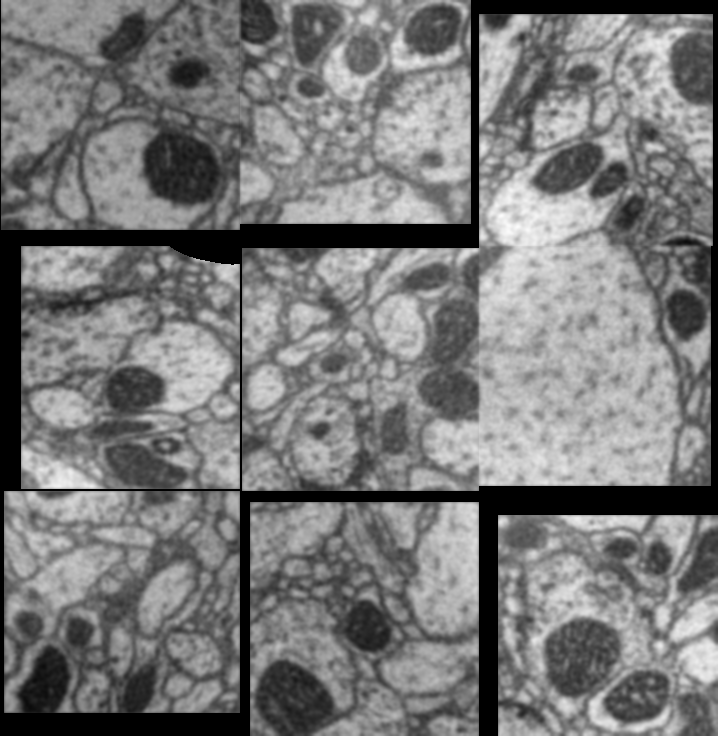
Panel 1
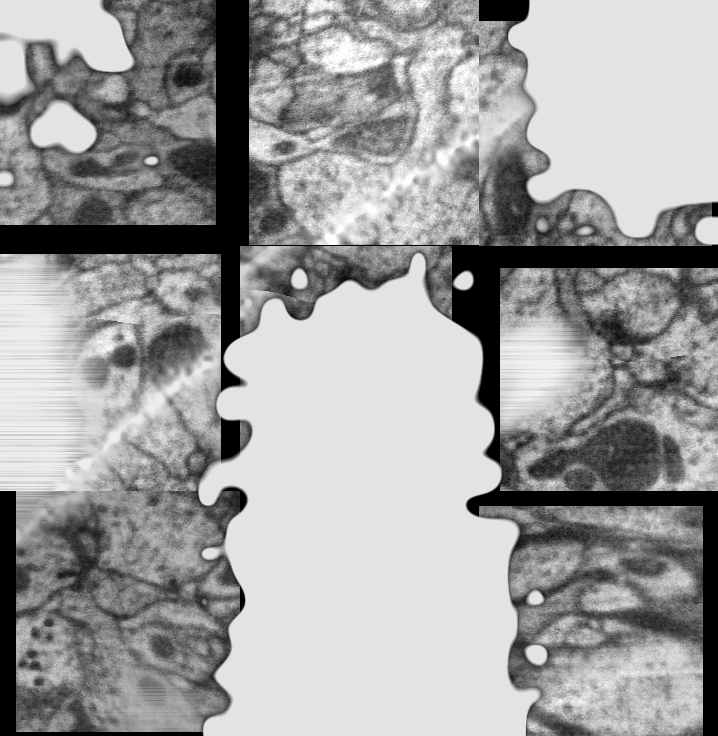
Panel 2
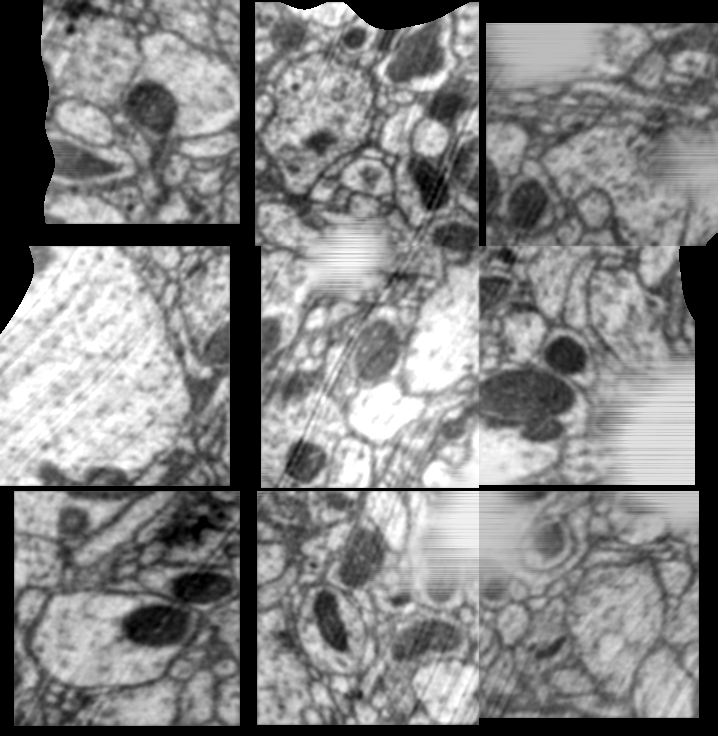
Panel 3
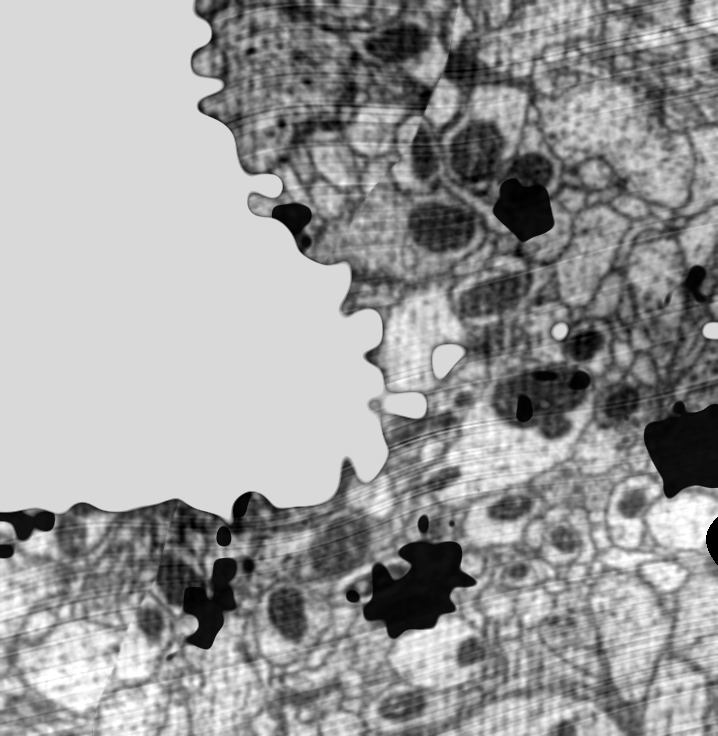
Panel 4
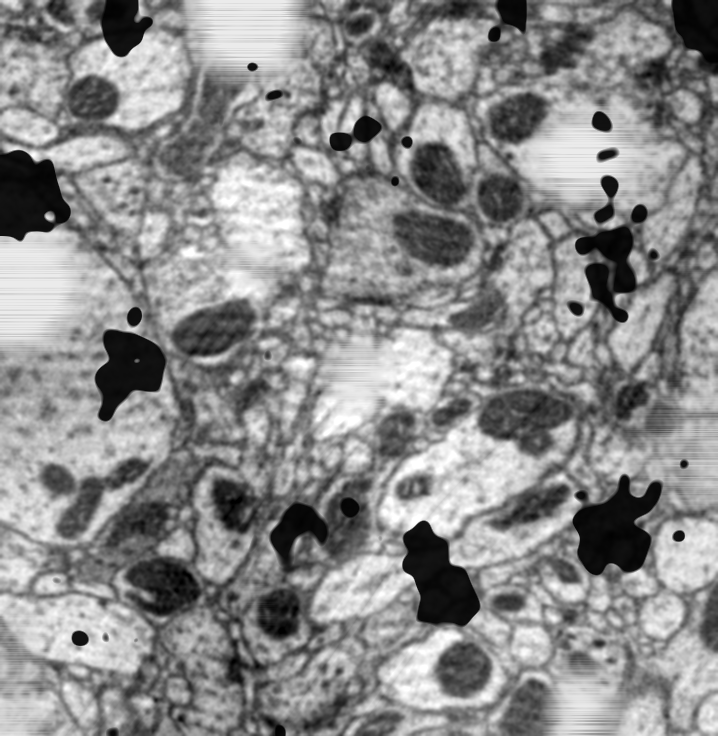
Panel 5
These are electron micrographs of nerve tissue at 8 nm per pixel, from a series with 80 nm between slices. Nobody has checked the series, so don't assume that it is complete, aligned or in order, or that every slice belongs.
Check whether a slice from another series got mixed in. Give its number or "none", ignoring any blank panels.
2

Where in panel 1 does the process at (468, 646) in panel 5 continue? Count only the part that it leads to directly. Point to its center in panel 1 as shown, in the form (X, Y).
(457, 445)

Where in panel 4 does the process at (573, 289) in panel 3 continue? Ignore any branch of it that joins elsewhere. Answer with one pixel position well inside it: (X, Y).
(604, 305)

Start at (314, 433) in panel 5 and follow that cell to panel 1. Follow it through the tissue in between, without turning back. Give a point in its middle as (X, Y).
(424, 667)

